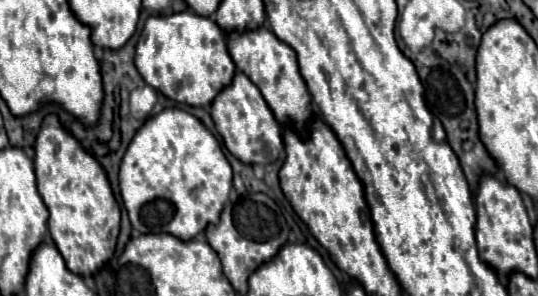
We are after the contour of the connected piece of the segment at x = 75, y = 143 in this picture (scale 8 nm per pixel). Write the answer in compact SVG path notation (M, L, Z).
M55 114L45 116L37 134L35 174L39 194L49 210L47 230L67 268L81 276L103 268L115 250L121 210L103 166L71 132L61 126Z

